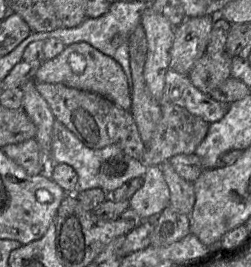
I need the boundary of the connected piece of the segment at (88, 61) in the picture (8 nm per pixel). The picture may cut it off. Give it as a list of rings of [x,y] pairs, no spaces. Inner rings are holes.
[[[87,42],[68,45],[53,59],[44,60],[34,80],[36,83],[59,83],[97,93],[127,111],[130,111],[132,107],[131,91],[121,65]]]

